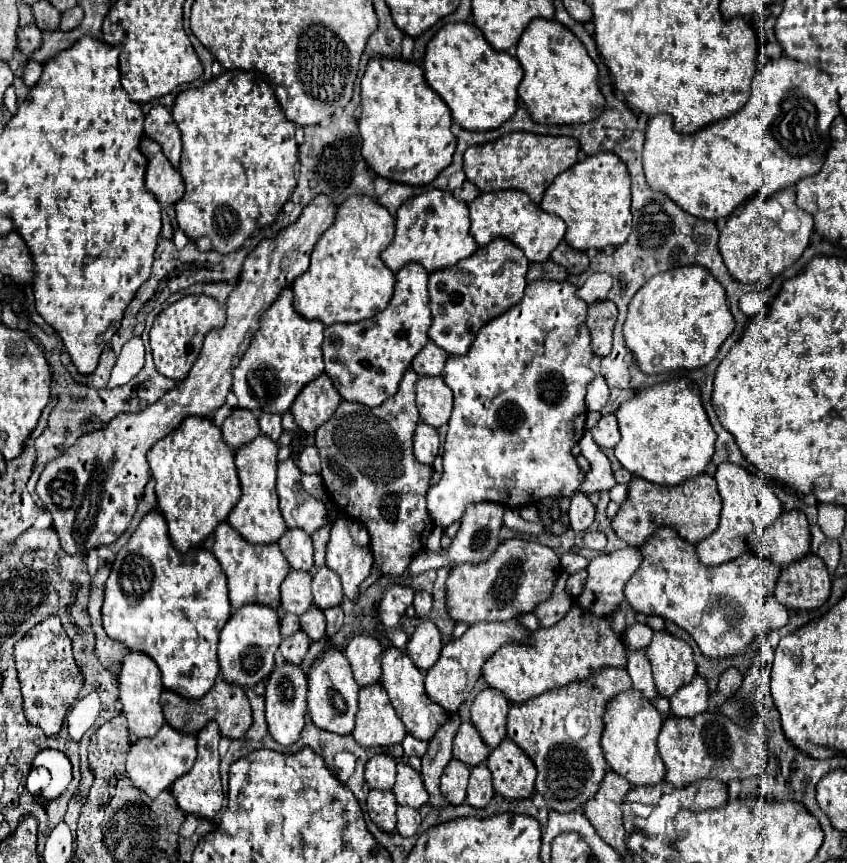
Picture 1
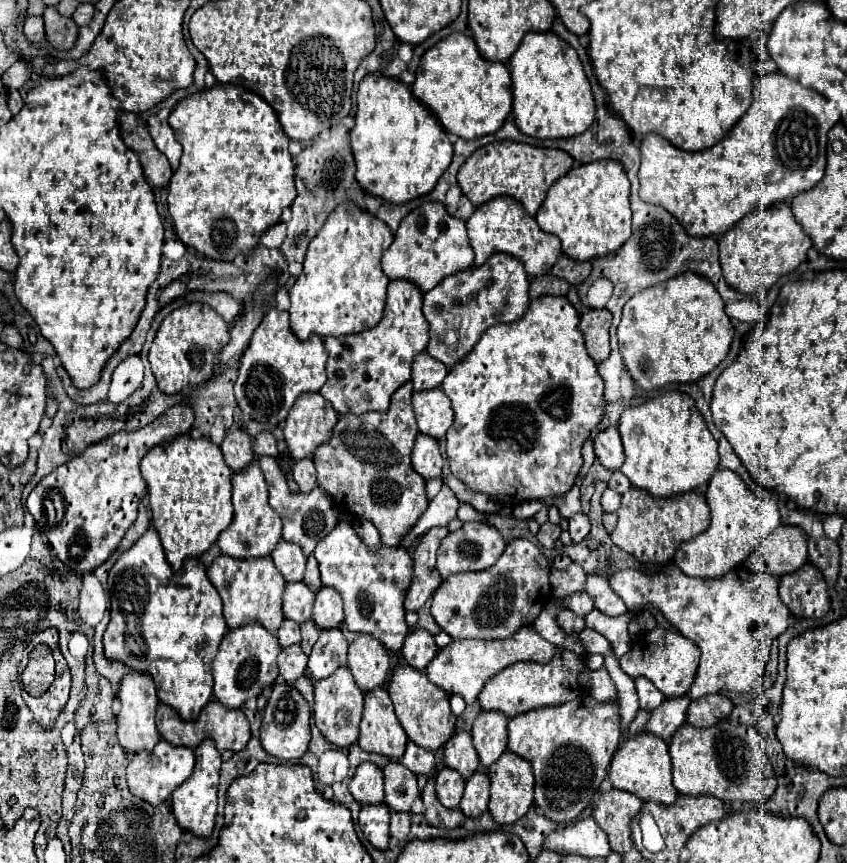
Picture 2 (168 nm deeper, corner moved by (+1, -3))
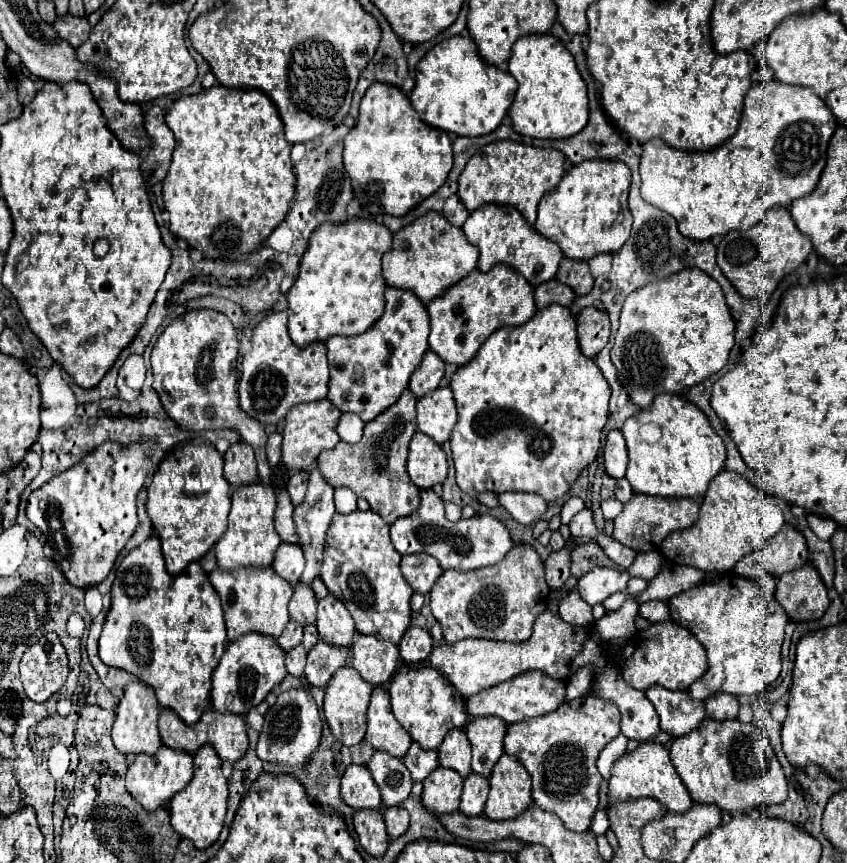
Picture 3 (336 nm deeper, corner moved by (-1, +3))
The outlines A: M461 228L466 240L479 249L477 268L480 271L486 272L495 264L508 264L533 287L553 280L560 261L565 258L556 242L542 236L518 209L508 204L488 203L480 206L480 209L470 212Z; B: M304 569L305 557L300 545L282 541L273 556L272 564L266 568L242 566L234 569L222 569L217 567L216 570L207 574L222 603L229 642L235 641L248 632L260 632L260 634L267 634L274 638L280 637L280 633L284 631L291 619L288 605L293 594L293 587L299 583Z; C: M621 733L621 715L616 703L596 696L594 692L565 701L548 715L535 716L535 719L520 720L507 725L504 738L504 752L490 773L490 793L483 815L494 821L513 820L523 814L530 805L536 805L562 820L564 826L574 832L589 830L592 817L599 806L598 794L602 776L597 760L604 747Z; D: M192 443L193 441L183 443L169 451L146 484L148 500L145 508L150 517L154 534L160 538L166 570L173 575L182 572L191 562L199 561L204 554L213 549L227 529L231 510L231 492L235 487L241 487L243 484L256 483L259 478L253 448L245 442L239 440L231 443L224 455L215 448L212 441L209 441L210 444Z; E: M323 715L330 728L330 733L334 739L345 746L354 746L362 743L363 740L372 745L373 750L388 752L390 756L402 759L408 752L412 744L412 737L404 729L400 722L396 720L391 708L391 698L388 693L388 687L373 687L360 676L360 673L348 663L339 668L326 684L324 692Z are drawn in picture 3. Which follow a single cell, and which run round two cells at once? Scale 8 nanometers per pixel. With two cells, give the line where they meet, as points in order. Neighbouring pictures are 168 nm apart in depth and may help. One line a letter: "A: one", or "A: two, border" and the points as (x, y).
A: one
B: two, border (271, 564), (271, 567), (293, 586)
C: two, border (505, 754), (513, 756), (530, 776), (530, 792), (533, 804)
D: two, border (223, 455), (223, 476), (234, 487)
E: two, border (374, 687), (366, 709), (366, 729), (363, 739)

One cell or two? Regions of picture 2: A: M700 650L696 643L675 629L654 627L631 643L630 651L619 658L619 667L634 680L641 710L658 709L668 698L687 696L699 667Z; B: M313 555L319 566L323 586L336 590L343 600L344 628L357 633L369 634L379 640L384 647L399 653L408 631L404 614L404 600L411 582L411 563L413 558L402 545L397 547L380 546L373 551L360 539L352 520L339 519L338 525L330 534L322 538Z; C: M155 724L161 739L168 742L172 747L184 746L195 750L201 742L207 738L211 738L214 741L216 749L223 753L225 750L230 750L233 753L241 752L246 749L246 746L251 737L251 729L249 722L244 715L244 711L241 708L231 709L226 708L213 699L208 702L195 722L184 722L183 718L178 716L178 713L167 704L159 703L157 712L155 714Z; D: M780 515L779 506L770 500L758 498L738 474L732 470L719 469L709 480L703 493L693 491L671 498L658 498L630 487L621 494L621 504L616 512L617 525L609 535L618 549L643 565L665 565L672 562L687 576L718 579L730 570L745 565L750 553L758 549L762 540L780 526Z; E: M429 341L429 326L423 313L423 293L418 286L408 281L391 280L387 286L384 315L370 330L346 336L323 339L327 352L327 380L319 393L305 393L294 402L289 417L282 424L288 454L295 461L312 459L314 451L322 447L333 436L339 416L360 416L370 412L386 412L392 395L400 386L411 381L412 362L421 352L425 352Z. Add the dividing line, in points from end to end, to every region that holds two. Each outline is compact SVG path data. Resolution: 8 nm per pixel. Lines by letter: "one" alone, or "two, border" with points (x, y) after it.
A: two, border (633, 679), (639, 676), (645, 677), (667, 698)
B: one
C: one
D: two, border (703, 493), (709, 508), (709, 524), (704, 530), (684, 541), (675, 550), (672, 561)
E: two, border (318, 393), (330, 404), (339, 415)

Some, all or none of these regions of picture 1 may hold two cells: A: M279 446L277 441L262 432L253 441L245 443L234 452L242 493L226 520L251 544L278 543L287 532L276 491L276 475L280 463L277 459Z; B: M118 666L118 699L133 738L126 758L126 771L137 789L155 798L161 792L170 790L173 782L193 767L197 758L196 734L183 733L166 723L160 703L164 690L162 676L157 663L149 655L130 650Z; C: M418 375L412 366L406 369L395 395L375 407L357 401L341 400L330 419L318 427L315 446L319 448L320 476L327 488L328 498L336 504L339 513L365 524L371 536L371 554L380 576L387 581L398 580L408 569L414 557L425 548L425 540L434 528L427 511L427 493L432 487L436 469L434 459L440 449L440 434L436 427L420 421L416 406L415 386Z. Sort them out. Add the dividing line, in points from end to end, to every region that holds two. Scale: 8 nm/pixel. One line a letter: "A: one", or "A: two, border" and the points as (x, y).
A: one
B: two, border (165, 722), (153, 736), (136, 737), (133, 739)
C: two, border (420, 421), (415, 426), (413, 432), (413, 453), (421, 463), (432, 465)

